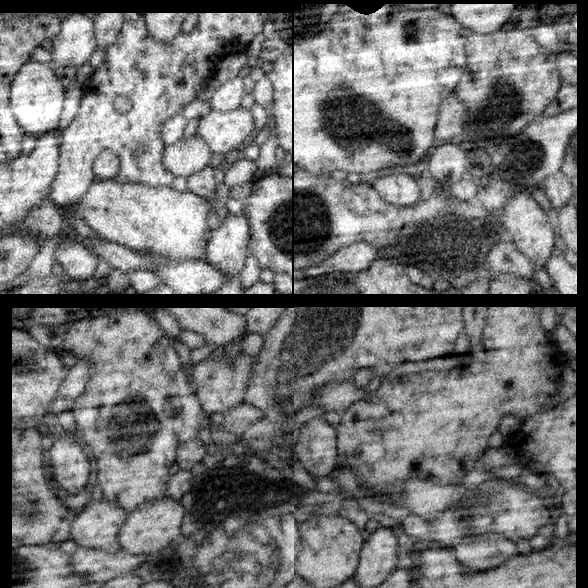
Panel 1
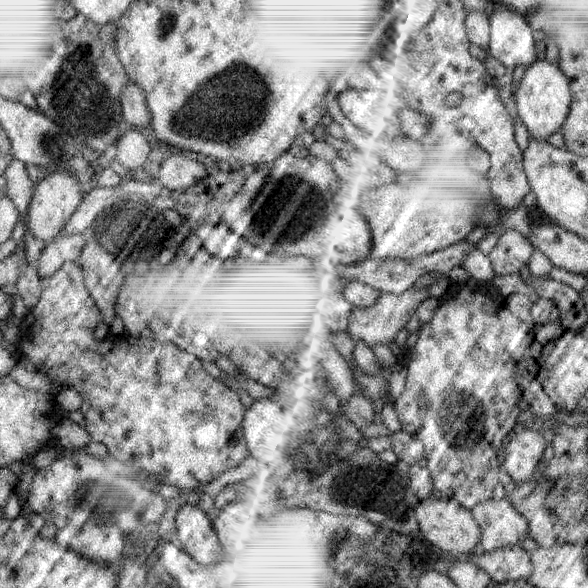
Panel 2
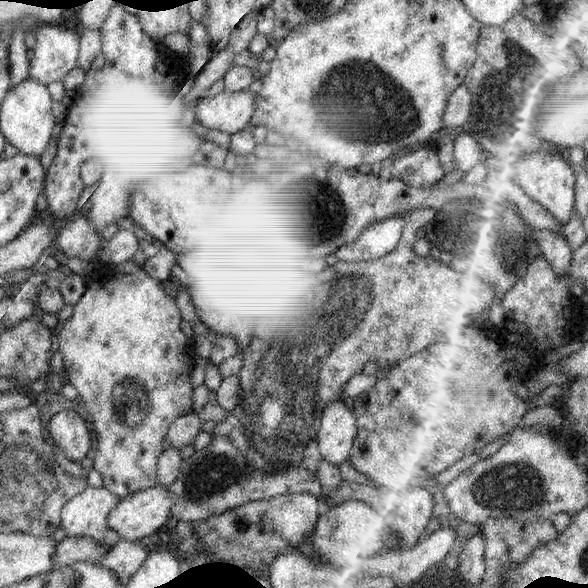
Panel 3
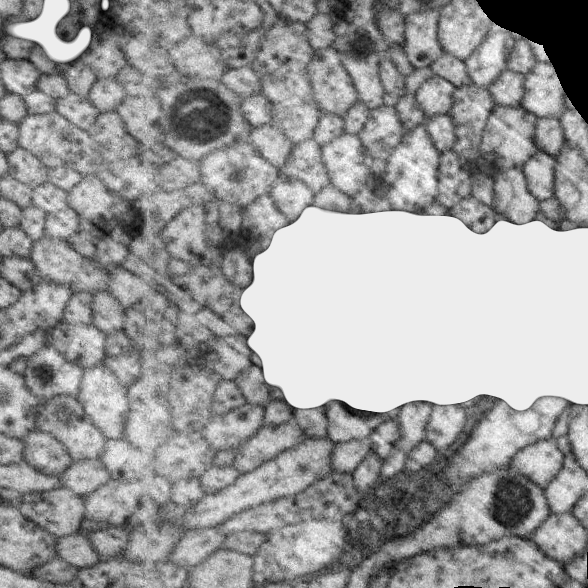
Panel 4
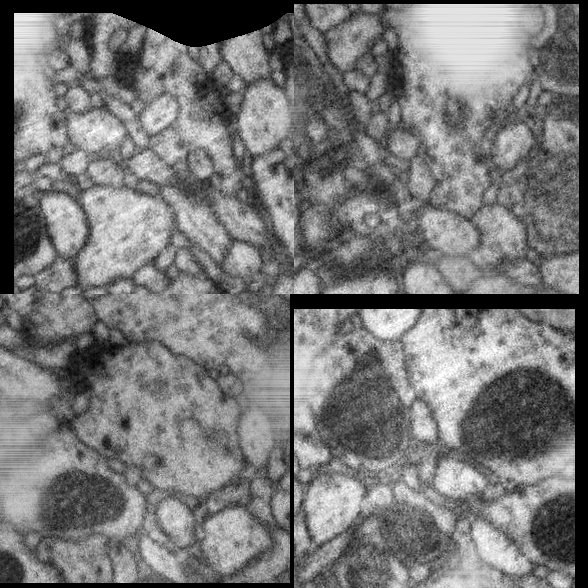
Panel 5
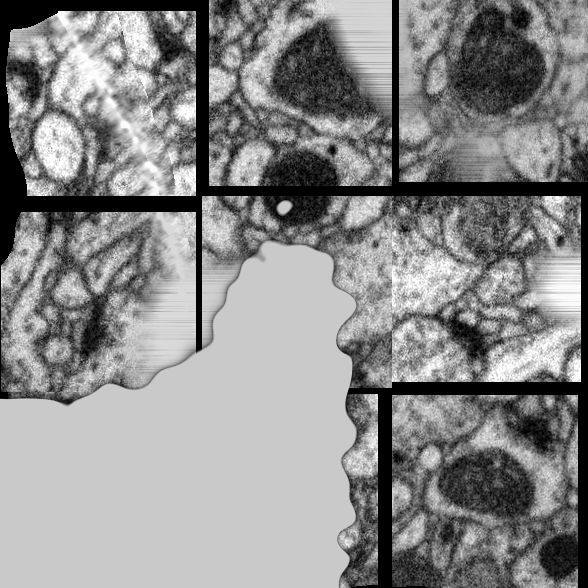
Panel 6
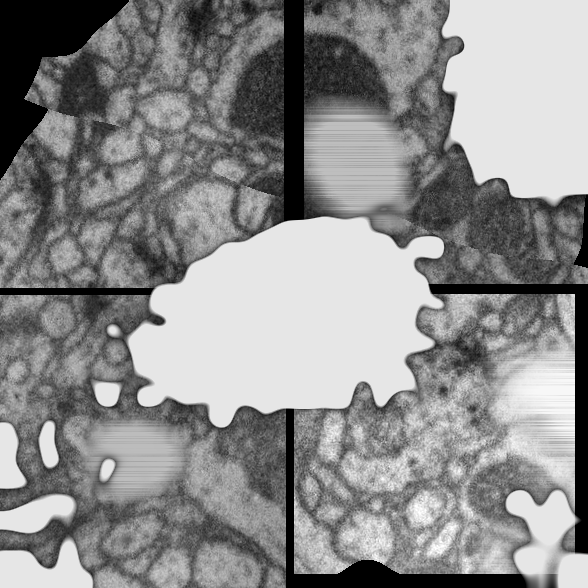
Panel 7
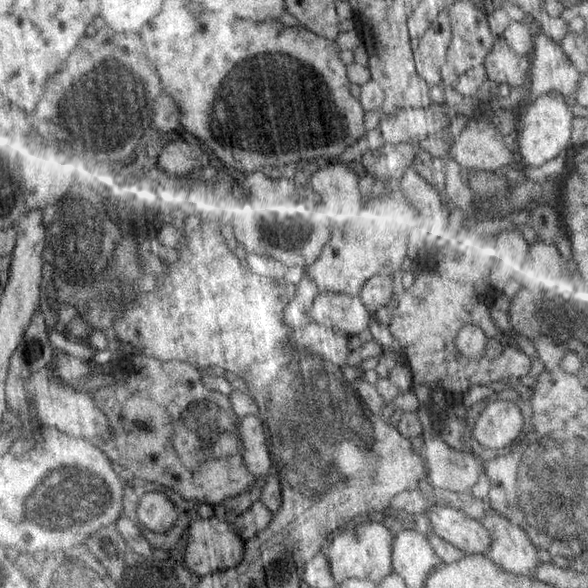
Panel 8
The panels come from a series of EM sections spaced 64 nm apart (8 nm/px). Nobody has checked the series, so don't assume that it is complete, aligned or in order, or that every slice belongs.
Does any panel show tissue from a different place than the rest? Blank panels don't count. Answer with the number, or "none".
4

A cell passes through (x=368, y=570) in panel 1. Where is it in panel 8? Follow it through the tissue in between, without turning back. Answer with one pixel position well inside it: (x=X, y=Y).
(x=155, y=512)

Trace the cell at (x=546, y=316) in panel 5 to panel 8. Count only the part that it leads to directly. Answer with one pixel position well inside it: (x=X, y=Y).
(x=317, y=11)

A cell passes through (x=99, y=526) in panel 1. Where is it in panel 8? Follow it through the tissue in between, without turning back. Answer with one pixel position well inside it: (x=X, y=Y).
(x=510, y=548)

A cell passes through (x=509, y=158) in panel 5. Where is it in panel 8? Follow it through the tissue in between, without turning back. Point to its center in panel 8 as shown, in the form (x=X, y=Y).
(x=499, y=425)

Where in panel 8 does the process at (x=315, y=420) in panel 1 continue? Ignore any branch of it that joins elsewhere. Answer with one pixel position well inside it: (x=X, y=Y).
(x=255, y=455)

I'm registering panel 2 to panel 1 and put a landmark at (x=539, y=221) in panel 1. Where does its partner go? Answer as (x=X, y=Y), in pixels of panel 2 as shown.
(x=40, y=209)

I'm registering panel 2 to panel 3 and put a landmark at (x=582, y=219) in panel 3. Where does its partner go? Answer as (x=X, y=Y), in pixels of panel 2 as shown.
(x=22, y=230)

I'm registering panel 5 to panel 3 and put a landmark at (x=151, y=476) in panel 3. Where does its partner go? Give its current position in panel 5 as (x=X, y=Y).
(x=434, y=193)

